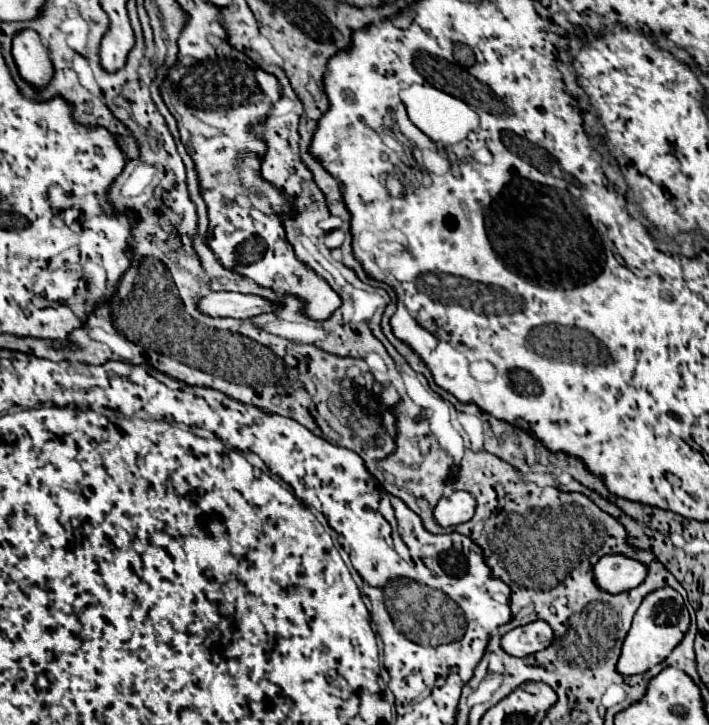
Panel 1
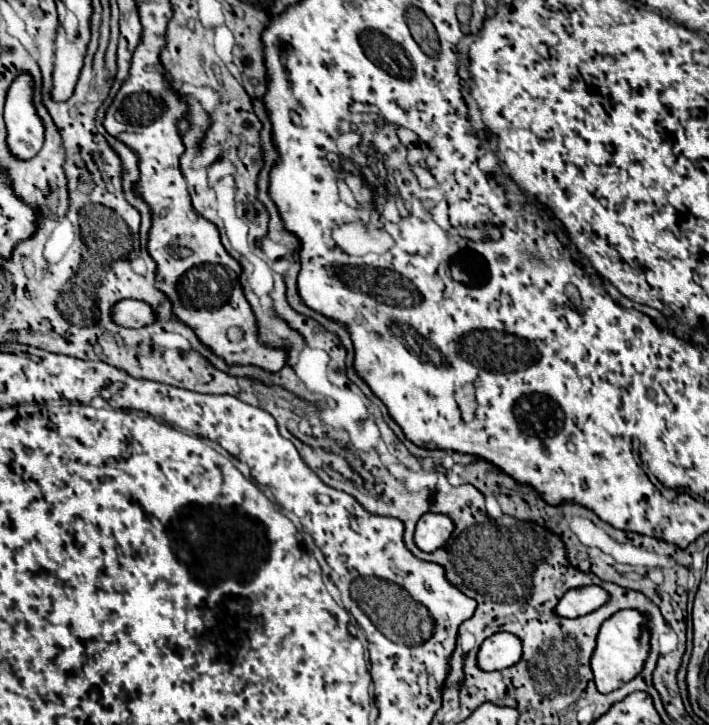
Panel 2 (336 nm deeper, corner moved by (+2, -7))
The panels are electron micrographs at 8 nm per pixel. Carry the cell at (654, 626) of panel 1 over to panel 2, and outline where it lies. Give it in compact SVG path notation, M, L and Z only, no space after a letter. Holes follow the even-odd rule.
M630 608L630 610L616 612L612 618L608 618L602 624L598 640L596 640L596 650L590 660L596 688L602 694L608 694L608 692L620 688L622 684L630 682L632 678L636 678L642 672L644 662L650 652L648 620L650 620L648 614L642 614L642 612L636 612L634 608Z

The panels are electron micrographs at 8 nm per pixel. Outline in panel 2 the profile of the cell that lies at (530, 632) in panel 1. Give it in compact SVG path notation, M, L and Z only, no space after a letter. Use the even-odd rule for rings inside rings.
M498 632L482 642L478 652L478 666L488 672L504 670L520 662L520 656L522 656L520 638L508 632Z

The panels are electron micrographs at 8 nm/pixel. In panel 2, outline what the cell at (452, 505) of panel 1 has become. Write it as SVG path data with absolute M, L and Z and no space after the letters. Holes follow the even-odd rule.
M426 512L418 520L414 542L420 550L434 552L436 548L440 548L450 538L452 532L454 532L454 524L448 516L436 514L436 512Z

